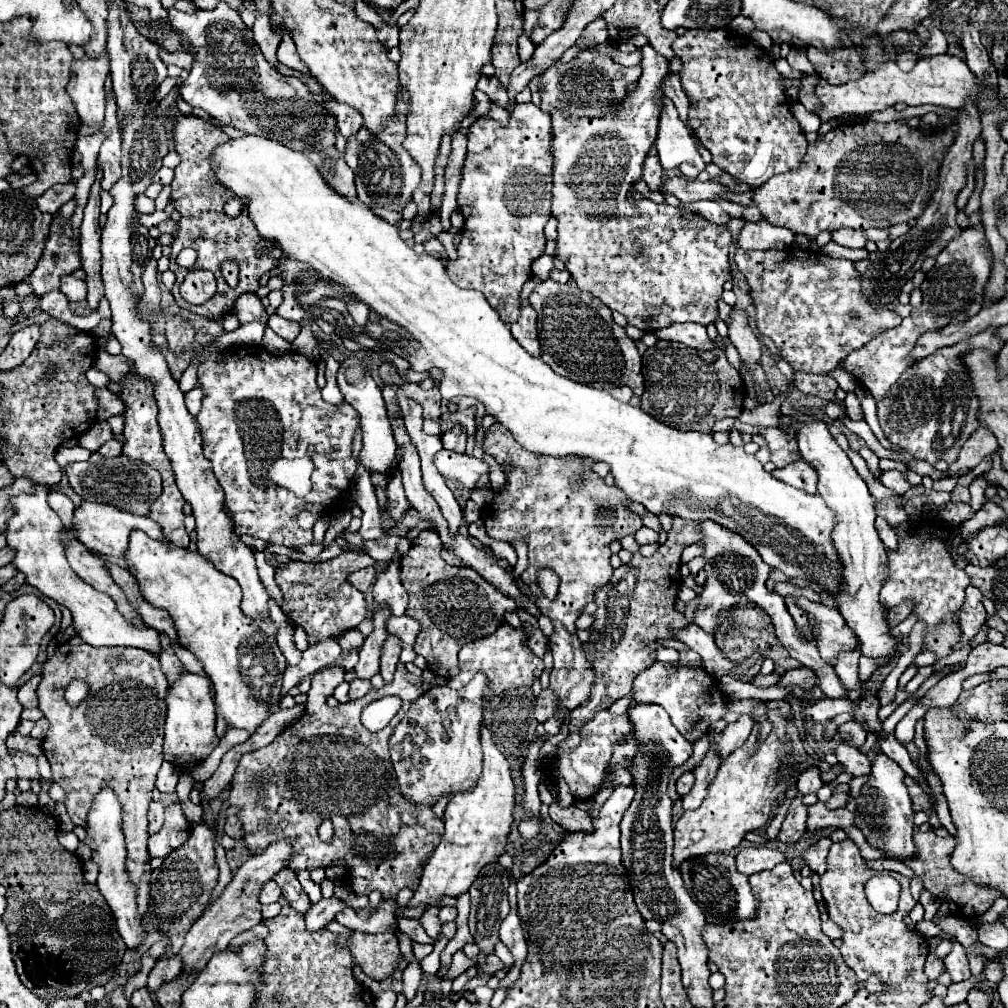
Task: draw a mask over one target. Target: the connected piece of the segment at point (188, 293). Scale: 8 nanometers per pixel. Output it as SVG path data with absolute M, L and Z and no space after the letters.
M190 269L190 273L184 277L180 285L180 295L194 305L206 303L214 293L216 293L216 279L210 271Z

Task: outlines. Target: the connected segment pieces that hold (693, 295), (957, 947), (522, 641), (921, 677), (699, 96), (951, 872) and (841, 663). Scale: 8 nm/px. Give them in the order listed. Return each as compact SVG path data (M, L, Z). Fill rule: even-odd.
M646 45L642 47L642 77L638 81L638 87L634 93L628 93L628 97L624 99L622 103L622 109L618 115L610 115L610 117L602 117L602 119L578 119L578 117L572 117L564 111L552 111L550 117L552 117L552 133L554 133L554 143L552 143L552 153L554 153L554 187L552 187L552 213L558 217L558 247L556 247L556 257L566 265L566 269L570 271L570 275L574 277L576 285L582 289L582 291L590 291L594 297L598 297L604 305L608 305L612 311L620 311L630 325L642 329L642 331L656 331L660 327L668 327L670 323L686 323L686 321L694 321L694 323L702 323L702 325L708 325L708 323L714 323L716 321L716 315L718 315L718 305L716 301L720 299L722 295L722 285L732 279L730 275L730 265L728 265L728 247L730 247L730 233L724 225L716 225L716 223L710 223L708 219L704 219L702 215L698 213L690 213L682 207L673 207L667 204L657 204L649 199L640 201L636 207L632 207L628 203L628 191L632 187L632 183L640 181L642 179L642 165L644 165L644 157L648 155L650 147L654 145L654 139L656 139L656 133L658 133L658 119L660 119L660 113L662 113L662 97L664 97L664 91L662 91L662 83L664 79L668 77L668 67L670 67L670 61L666 57L662 57L658 51L654 51L652 45ZM608 217L620 217L620 221L604 221Z
M952 939L952 951L946 955L944 965L946 965L946 971L950 973L952 981L964 981L970 977L968 955L966 955L966 949L962 947L962 943L958 939Z
M504 623L502 627L498 627L496 633L474 641L474 643L466 643L460 653L460 673L452 679L448 679L448 685L452 689L462 689L476 671L482 671L488 681L490 681L490 689L500 695L506 689L518 689L518 687L530 687L534 677L540 677L544 663L540 657L536 657L528 645L526 645L526 633L524 629L514 629L508 623Z
M920 667L918 673L912 677L912 681L906 685L906 691L908 691L908 693L914 693L914 691L916 691L916 689L930 677L930 673L932 673L930 667Z
M688 29L672 49L684 61L680 81L690 99L690 127L712 153L712 163L750 187L802 163L808 141L790 111L784 79L766 51L726 29Z
M932 829L916 831L914 833L914 845L918 847L918 855L914 855L914 859L904 859L902 863L908 865L924 881L926 891L930 891L940 903L950 907L950 913L964 917L972 923L980 923L980 917L990 909L994 899L1000 897L1000 891L992 889L992 887L976 885L968 875L962 875L952 867L952 863L950 863L950 855L954 849L954 837L952 835L938 837Z
M852 649L852 651L838 653L838 657L834 661L834 671L836 671L836 675L840 677L840 681L844 683L844 687L848 691L860 685L860 679L858 679L858 659L860 659L860 651Z

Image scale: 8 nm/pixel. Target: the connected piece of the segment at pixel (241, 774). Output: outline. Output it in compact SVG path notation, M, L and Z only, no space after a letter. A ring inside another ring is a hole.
M398 663L392 683L384 685L382 689L368 691L362 699L354 699L338 707L328 707L326 699L334 693L334 689L342 681L344 681L344 669L338 665L326 667L312 677L312 689L308 691L308 701L306 701L306 715L302 715L292 727L282 731L270 745L242 755L236 767L236 773L232 777L230 795L226 801L228 805L242 809L242 813L238 813L238 819L244 825L244 843L248 845L250 851L260 853L272 841L290 837L292 839L292 859L290 859L292 871L302 871L302 869L314 871L318 867L326 869L342 861L346 873L350 873L350 889L356 895L368 895L376 889L382 893L384 899L396 903L396 895L400 889L408 887L416 891L422 875L424 859L434 849L434 843L442 839L442 831L444 831L444 823L434 815L432 807L418 807L416 803L410 803L410 799L402 795L398 781L394 779L394 769L388 755L388 739L394 733L394 727L404 719L410 705L424 693L426 687L420 685L420 677L406 671L404 663ZM386 695L402 697L402 707L382 731L372 733L366 727L362 727L360 713L368 703L382 699ZM264 767L270 767L270 769L266 775L266 801L260 805L256 801L258 781L254 777ZM324 819L330 819L334 825L332 843L324 843L318 837L318 827Z

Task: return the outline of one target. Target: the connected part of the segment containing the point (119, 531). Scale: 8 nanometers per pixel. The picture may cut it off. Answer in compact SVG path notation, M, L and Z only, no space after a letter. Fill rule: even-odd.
M82 501L82 505L76 507L74 527L76 527L76 535L78 535L80 543L84 543L92 553L108 555L108 557L124 557L126 555L130 533L134 529L144 531L152 539L168 541L164 531L162 531L162 527L158 527L158 523L154 523L150 517L130 515L126 511L120 511L120 509L112 507L112 505L100 505L100 503L90 503L90 501Z

